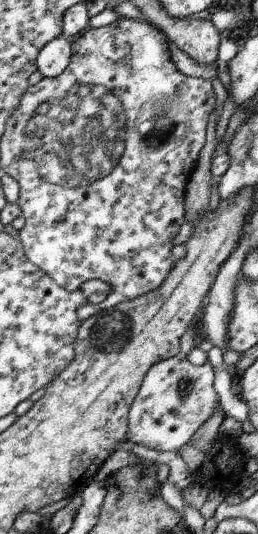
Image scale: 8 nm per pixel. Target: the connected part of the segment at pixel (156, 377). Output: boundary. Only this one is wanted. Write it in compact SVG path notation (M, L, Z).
M183 352L173 358L162 360L159 364L154 364L147 371L131 405L128 414L127 439L133 444L139 444L151 450L175 451L187 444L189 438L197 432L197 428L221 408L219 396L213 388L213 374L213 367L209 361L201 366L195 366L189 362L187 355Z

